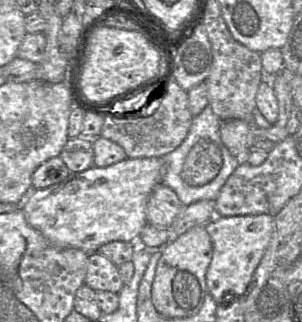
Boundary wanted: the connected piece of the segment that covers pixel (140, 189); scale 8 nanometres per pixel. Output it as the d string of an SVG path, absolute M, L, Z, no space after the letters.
M161 157L126 158L107 167L90 168L71 173L60 183L43 189L30 189L20 207L26 221L47 240L59 247L80 249L87 254L96 252L102 245L112 241L136 242L143 227L148 223L146 208L156 185L162 183L163 159Z

